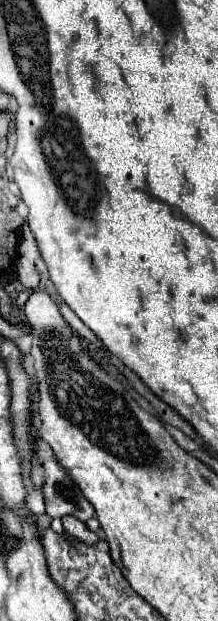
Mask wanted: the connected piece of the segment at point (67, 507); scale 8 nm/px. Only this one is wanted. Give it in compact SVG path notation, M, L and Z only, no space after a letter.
M53 456L43 458L43 468L45 468L45 484L43 484L43 496L45 496L45 512L51 518L61 518L61 516L75 516L81 522L87 522L93 518L93 508L89 502L83 498L81 490L73 484L73 480L61 472L61 466L53 462Z

